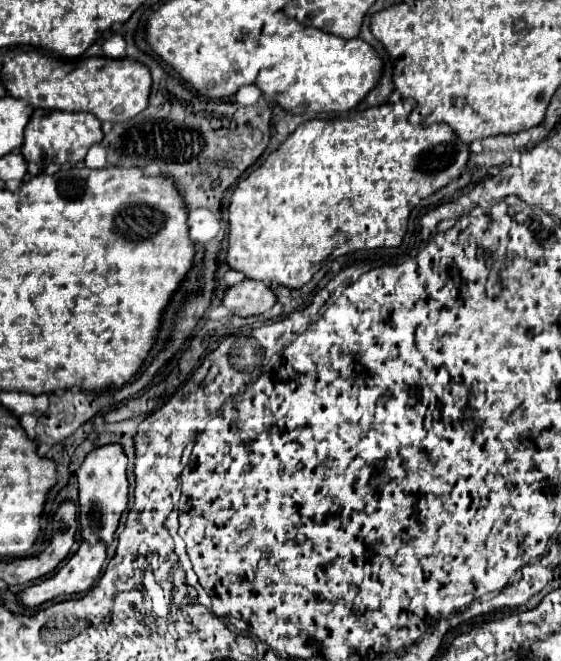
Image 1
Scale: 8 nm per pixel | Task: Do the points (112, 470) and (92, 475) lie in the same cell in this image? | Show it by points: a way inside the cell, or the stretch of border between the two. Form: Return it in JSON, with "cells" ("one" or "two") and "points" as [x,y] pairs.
{"cells":"one","points":[[116,479]]}

